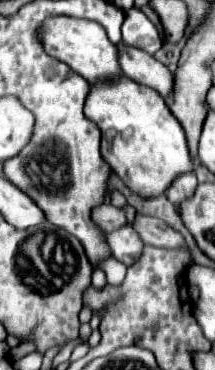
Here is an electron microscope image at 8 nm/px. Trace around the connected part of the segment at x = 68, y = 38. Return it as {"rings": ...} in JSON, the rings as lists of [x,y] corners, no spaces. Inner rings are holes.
{"rings":[[[52,16],[46,18],[40,26],[40,42],[44,46],[44,52],[56,60],[62,60],[72,70],[76,70],[84,80],[90,84],[98,80],[112,80],[120,74],[118,66],[118,50],[108,40],[104,28],[98,22],[82,20],[82,18],[70,18],[70,16]]]}

